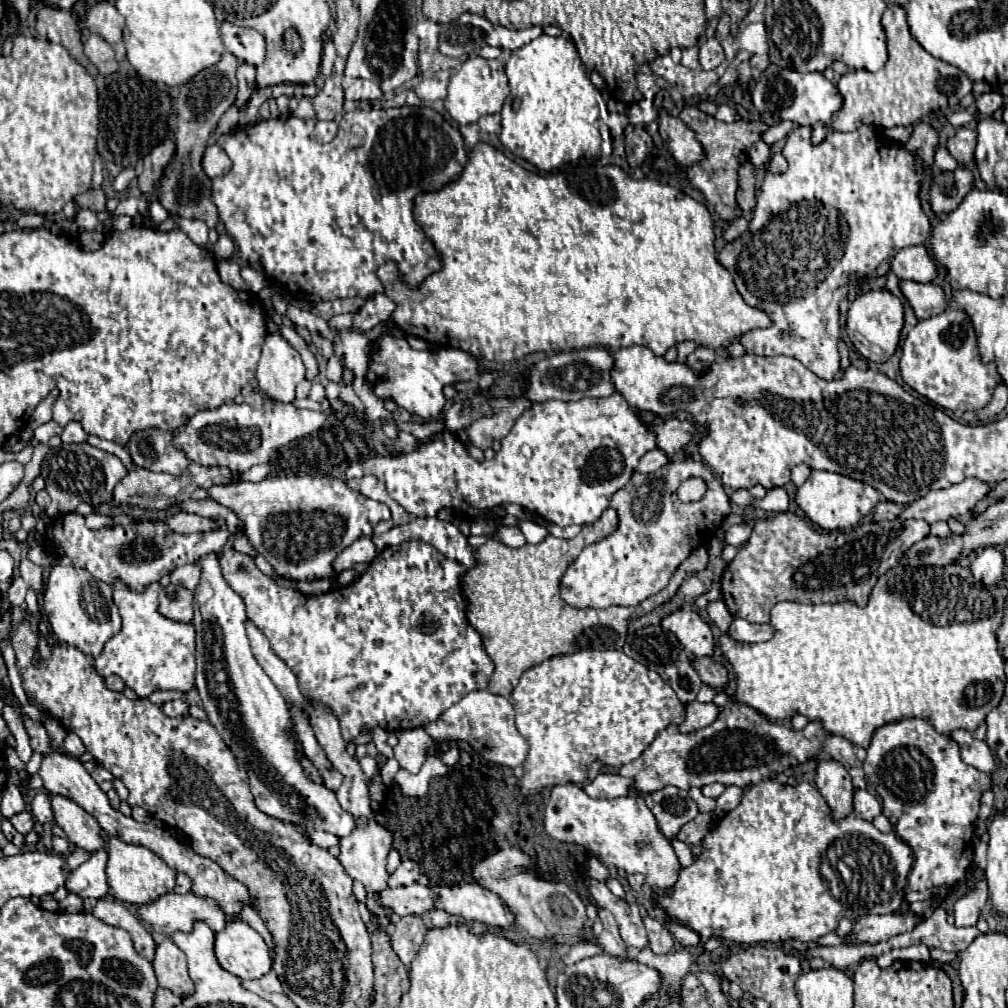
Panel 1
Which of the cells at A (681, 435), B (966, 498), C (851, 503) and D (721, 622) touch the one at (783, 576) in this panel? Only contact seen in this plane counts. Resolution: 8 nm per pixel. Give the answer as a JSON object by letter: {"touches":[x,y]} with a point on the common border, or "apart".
{"A":"apart","B":{"touches":[916,518]},"C":{"touches":[846,529]},"D":{"touches":[728,608]}}

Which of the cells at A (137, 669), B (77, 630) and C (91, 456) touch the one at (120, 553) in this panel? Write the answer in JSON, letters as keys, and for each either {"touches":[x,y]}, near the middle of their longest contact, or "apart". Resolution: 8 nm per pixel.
{"A":{"touches":[131,589]},"B":{"touches":[91,575]},"C":{"touches":[64,513]}}

